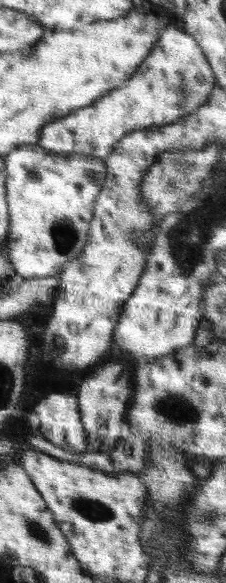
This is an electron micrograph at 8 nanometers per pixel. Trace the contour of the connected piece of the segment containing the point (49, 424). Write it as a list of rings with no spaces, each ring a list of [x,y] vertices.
[[[52,392],[34,407],[40,433],[64,451],[86,452],[87,432],[81,422],[76,393]]]

